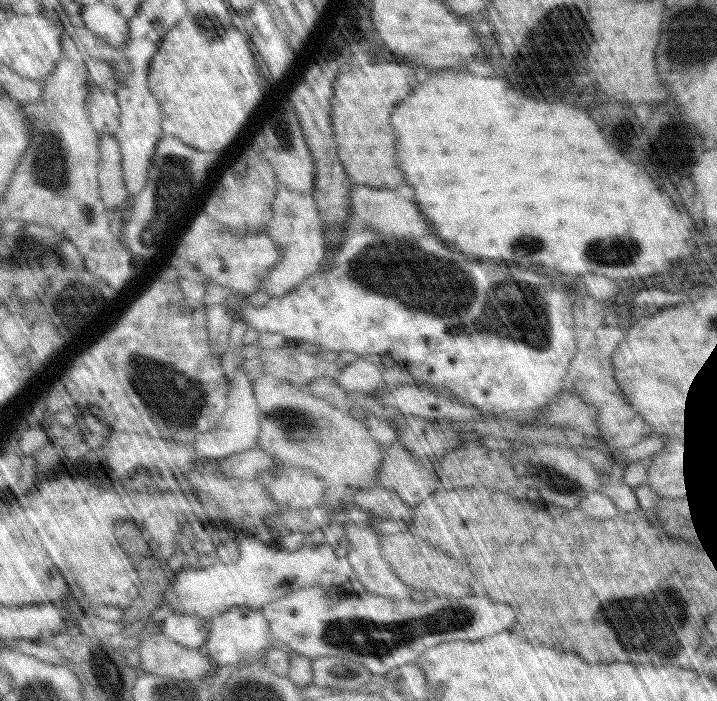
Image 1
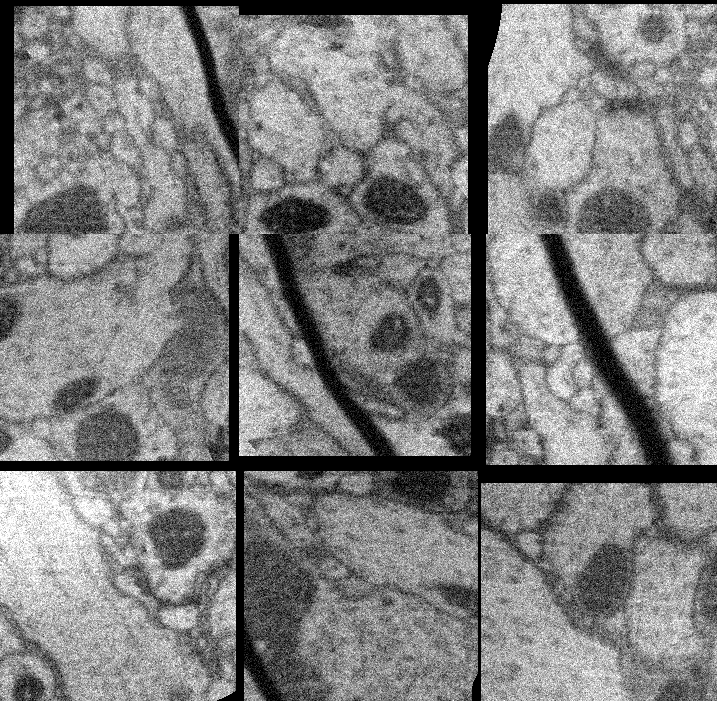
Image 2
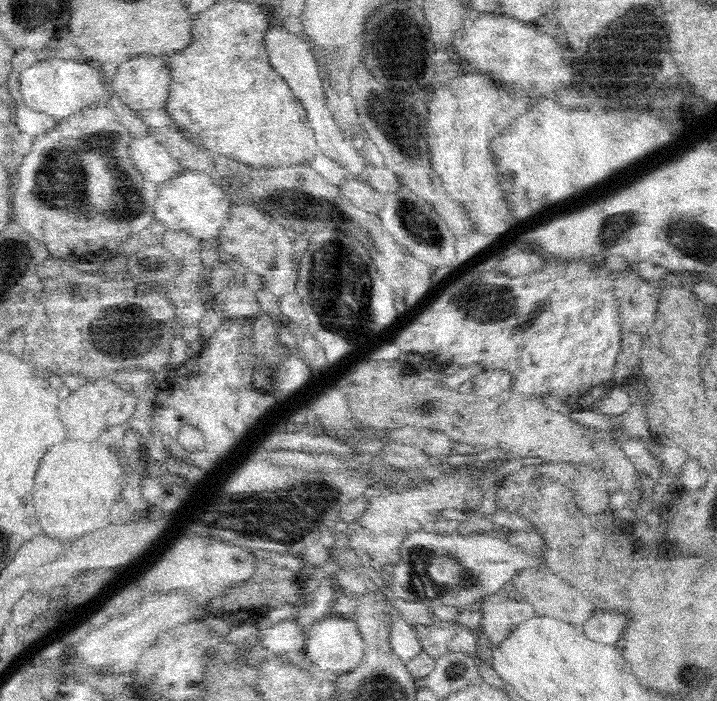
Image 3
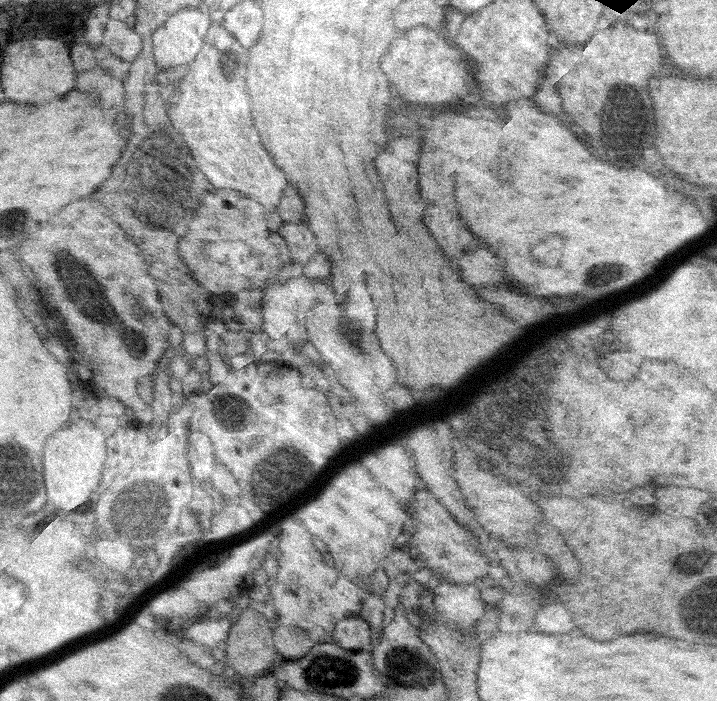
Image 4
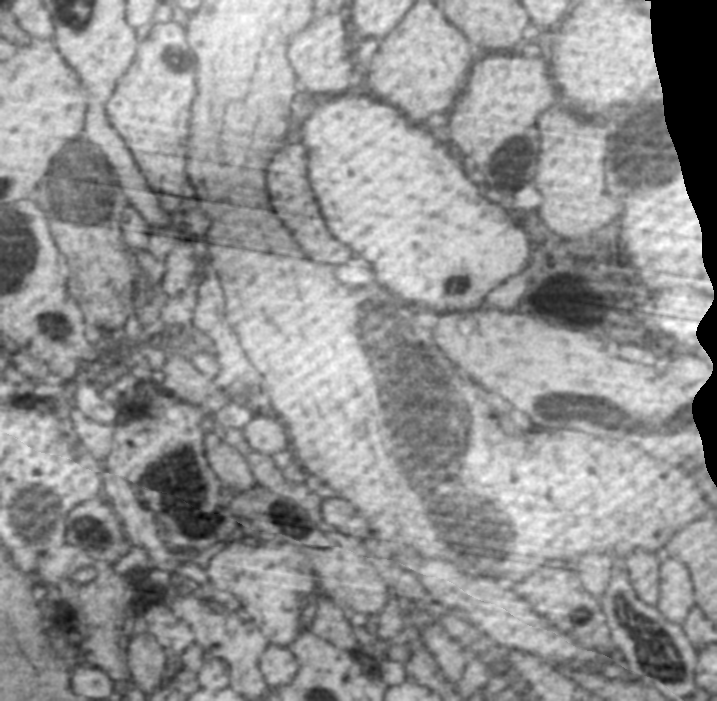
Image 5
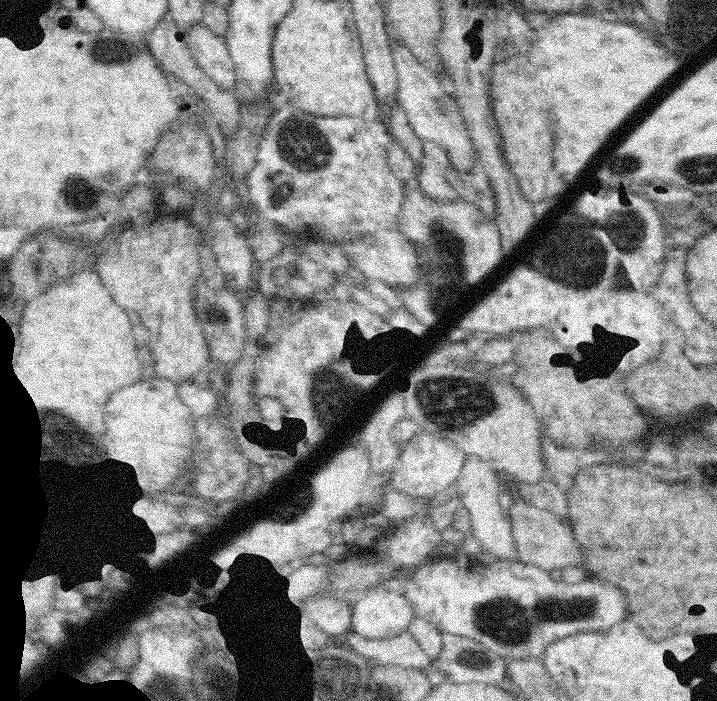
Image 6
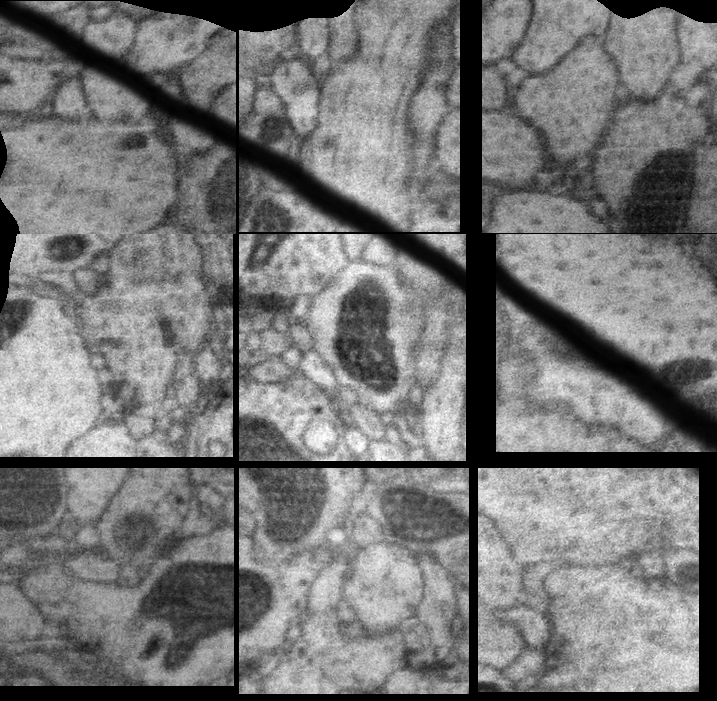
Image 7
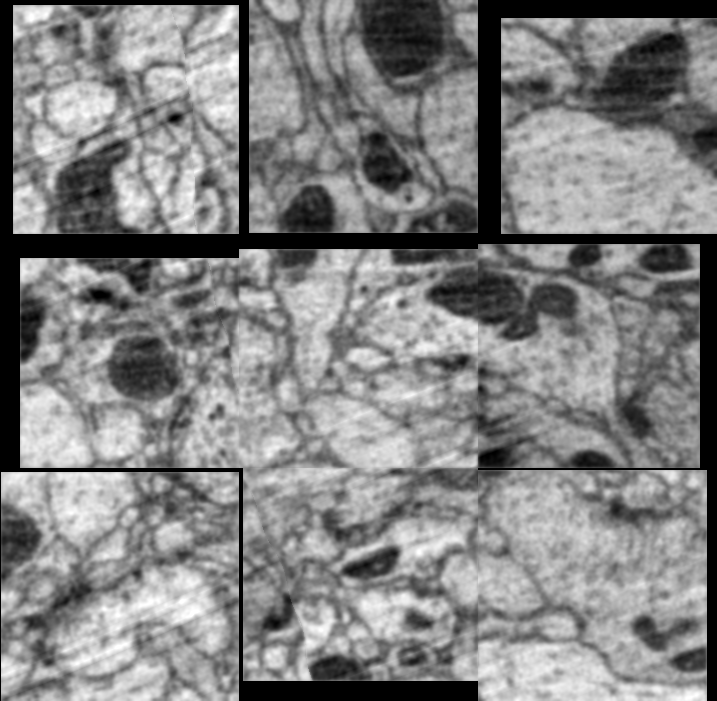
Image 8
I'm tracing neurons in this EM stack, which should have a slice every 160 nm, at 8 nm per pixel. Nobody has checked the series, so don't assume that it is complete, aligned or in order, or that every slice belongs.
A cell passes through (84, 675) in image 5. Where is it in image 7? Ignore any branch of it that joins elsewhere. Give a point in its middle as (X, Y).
(250, 688)

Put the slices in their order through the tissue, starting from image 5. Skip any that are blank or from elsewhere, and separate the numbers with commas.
5, 2, 4, 7, 6, 1, 8, 3

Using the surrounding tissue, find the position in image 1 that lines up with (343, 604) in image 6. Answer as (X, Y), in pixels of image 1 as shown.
(204, 623)

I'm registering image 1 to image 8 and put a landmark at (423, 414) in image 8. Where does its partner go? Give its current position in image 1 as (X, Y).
(340, 398)

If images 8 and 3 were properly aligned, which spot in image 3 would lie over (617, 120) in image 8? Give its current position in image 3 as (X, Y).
(607, 122)

